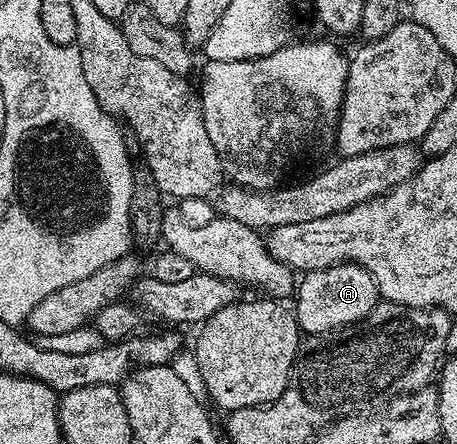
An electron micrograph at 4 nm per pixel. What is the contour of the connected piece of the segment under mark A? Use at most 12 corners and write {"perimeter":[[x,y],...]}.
{"perimeter":[[358,263],[307,271],[295,287],[306,336],[358,323],[379,302]]}

